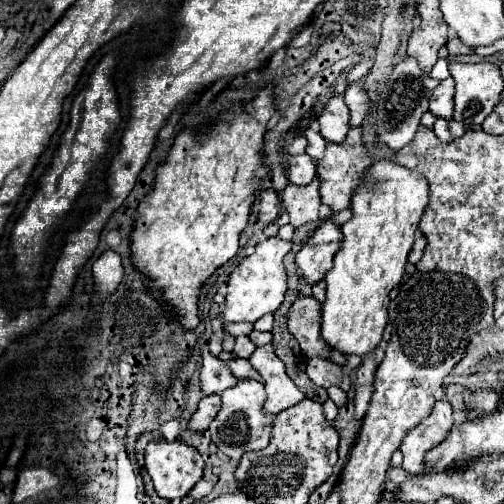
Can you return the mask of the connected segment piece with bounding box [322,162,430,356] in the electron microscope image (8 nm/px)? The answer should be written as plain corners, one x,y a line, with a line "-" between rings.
376,162
366,176
366,186
356,190
352,198
352,220
342,224
344,244
334,256
334,268
326,272
326,300
322,304
322,338
326,344
344,356
366,356
378,348
382,342
382,332
388,324
388,304
390,290
400,284
404,276
404,266
408,252
414,244
414,234
418,230
420,216
428,204
428,182
414,170
396,166
394,162

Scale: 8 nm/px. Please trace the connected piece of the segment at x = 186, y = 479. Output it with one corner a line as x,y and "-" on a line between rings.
152,440
148,442
146,450
144,450
144,458
146,458
146,470
154,482
154,488
158,492
158,496
162,498
184,498
188,494
188,490
202,478
202,470
204,470
204,460
200,456
200,452
194,446
188,446
182,440

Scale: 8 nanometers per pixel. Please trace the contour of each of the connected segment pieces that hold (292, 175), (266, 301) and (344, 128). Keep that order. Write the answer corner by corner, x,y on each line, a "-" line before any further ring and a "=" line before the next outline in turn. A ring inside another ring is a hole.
292,156
288,160
288,180
298,186
306,186
316,178
316,162
308,156
=
266,238
256,244
254,254
240,260
234,272
228,276
228,294
226,294
226,310
222,312
222,320
230,322
256,322
264,314
272,314
284,300
286,292
286,272
282,258
290,252
292,242
280,238
=
334,96
328,100
328,104
324,106
324,112
318,118
320,134
324,136
326,142
340,144
346,138
346,134
350,130
348,116
350,116
348,106
344,104
344,100
340,96

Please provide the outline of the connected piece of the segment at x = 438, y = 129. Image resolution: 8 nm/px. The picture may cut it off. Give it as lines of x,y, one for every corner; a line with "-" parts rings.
436,118
433,128
436,136
438,136
440,140
444,140
444,142
450,142
454,139
448,130
448,122
446,122
444,118

